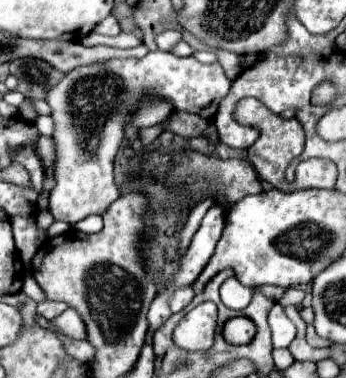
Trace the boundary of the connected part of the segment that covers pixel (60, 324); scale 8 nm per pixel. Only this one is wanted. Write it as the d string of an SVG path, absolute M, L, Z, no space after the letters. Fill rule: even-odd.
M69 307L65 309L65 313L61 313L55 321L51 321L59 331L63 331L65 335L73 337L73 339L87 339L87 333L85 333L85 323L83 319L79 317L79 313Z

